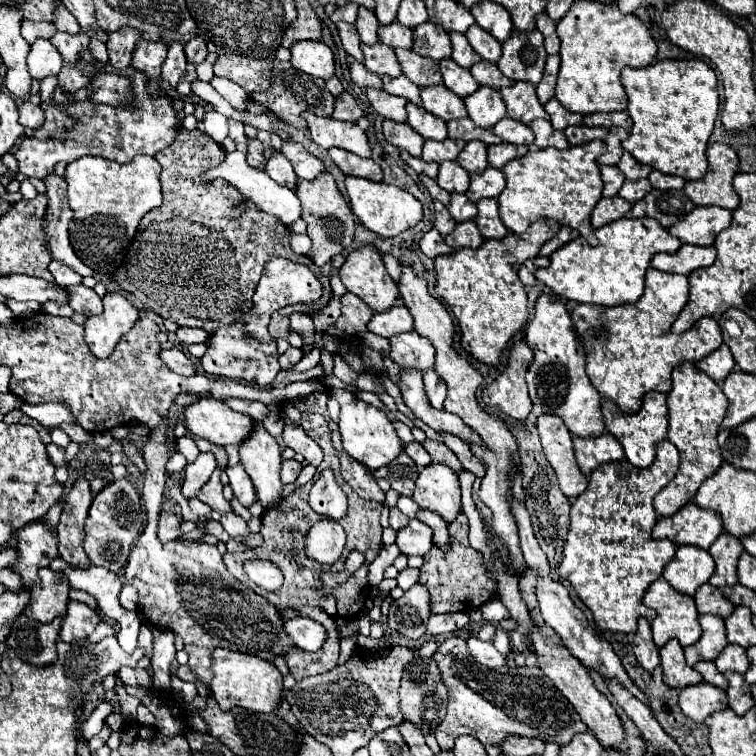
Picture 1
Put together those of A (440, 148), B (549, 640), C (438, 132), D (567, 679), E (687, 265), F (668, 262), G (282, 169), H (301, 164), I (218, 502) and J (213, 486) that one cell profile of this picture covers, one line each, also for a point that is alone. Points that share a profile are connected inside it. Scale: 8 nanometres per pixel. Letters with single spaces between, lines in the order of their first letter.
A
B D
C
E F
G
H
I J

